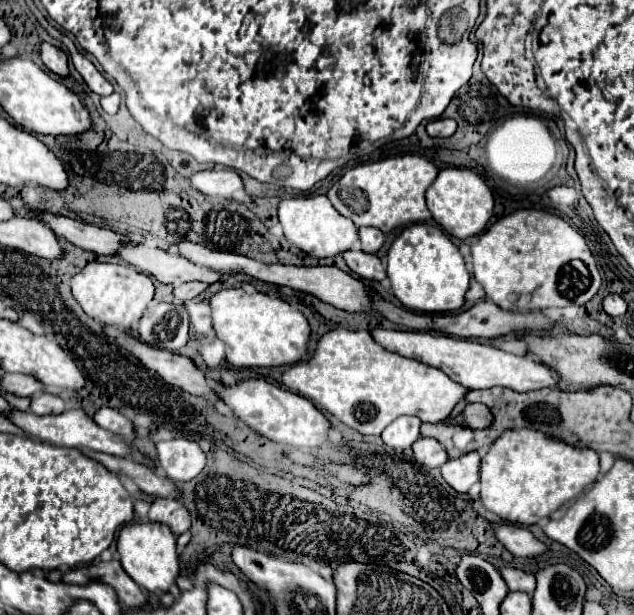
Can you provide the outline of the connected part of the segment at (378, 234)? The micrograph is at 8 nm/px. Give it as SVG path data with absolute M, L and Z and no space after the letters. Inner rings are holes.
M359 228L359 242L361 242L361 250L369 252L369 254L377 254L377 250L383 246L383 232L377 228Z

